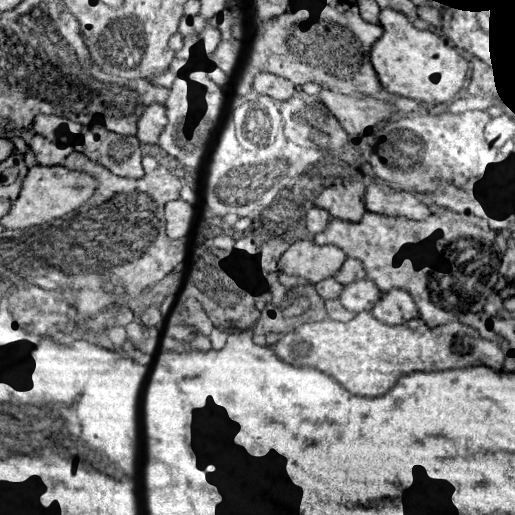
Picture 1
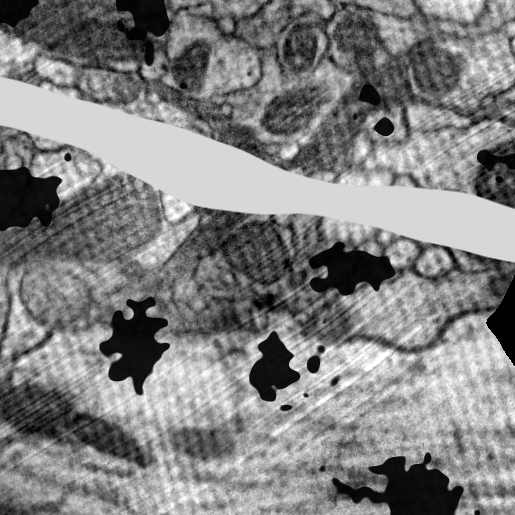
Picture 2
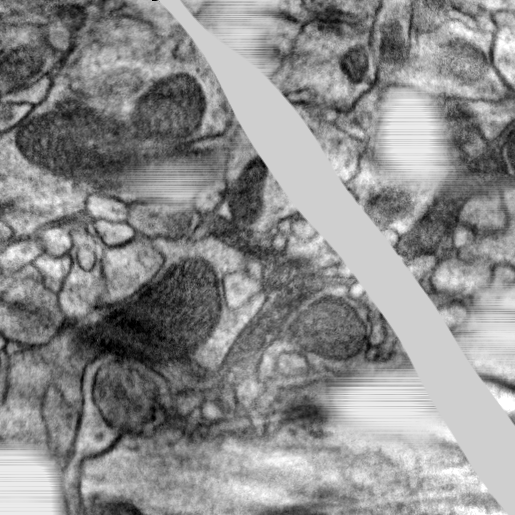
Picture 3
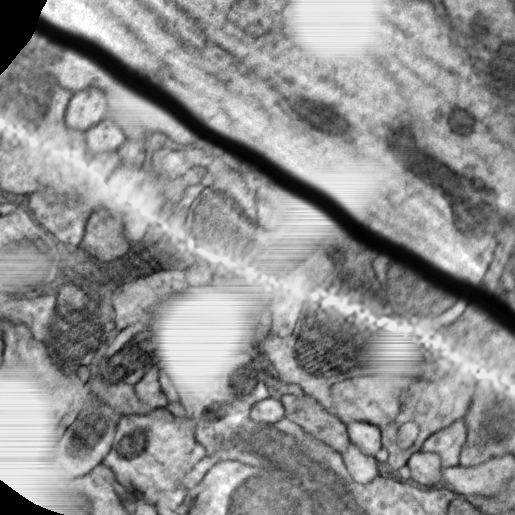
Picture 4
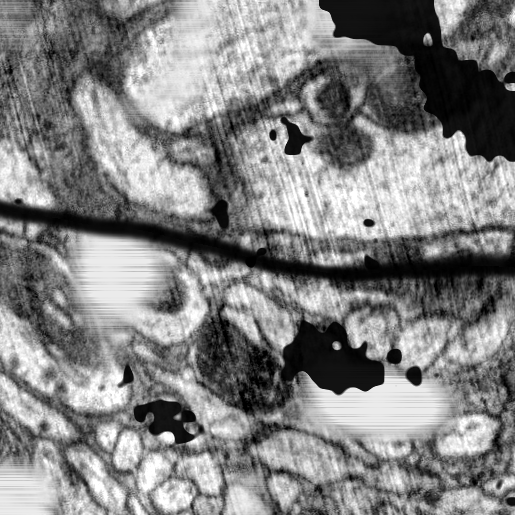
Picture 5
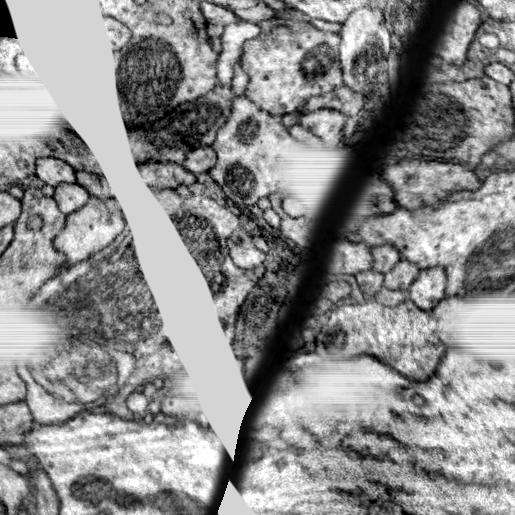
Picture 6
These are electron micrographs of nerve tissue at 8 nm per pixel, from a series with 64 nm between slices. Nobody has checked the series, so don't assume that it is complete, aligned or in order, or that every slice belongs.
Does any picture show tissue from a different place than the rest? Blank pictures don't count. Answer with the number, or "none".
5

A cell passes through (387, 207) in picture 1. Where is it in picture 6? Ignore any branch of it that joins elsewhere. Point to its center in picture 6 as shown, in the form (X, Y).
(427, 182)

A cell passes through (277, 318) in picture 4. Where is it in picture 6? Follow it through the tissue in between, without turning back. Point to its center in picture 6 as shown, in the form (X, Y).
(244, 254)

